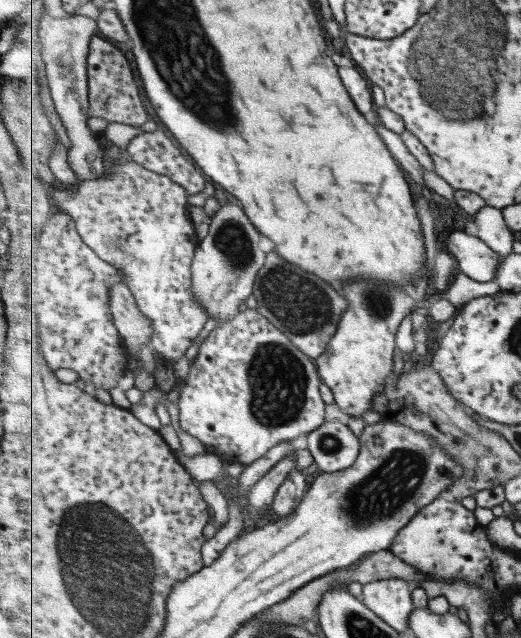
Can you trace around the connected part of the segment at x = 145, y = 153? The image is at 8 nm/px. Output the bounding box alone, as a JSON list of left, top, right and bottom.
[129,130,205,194]

